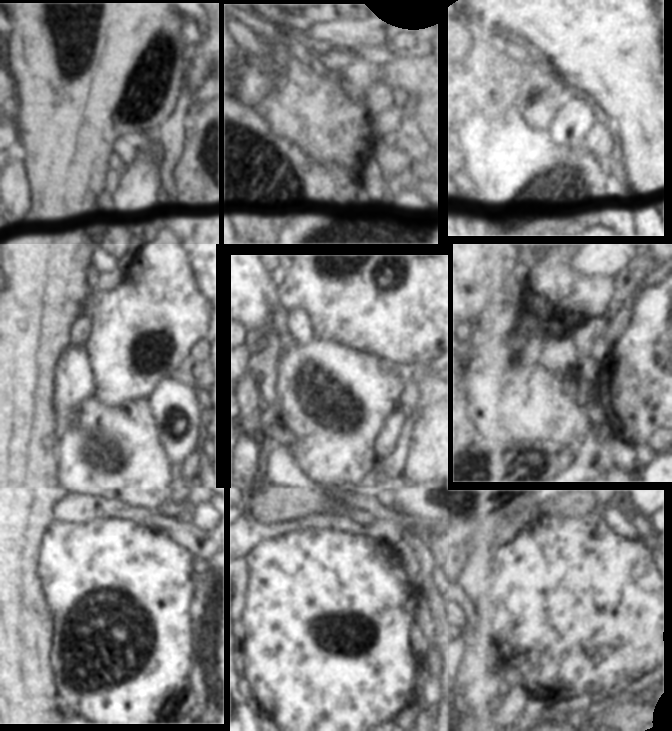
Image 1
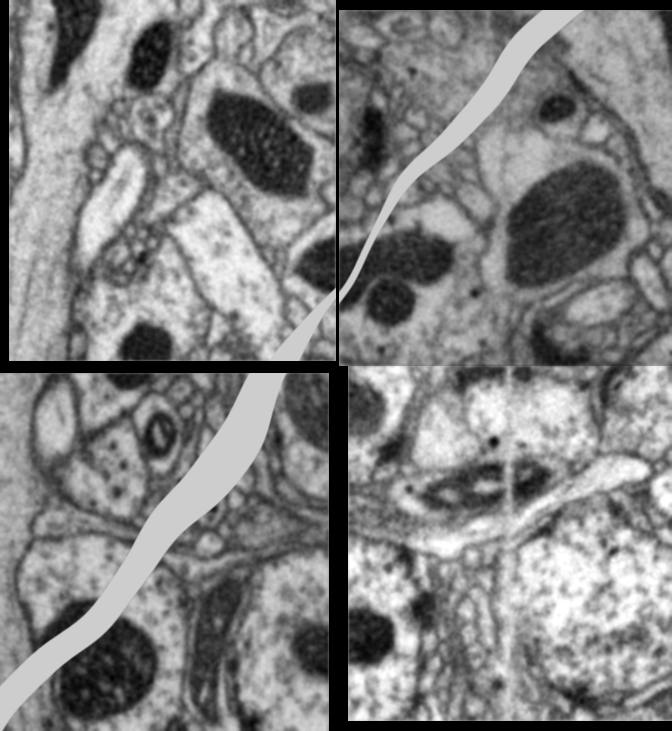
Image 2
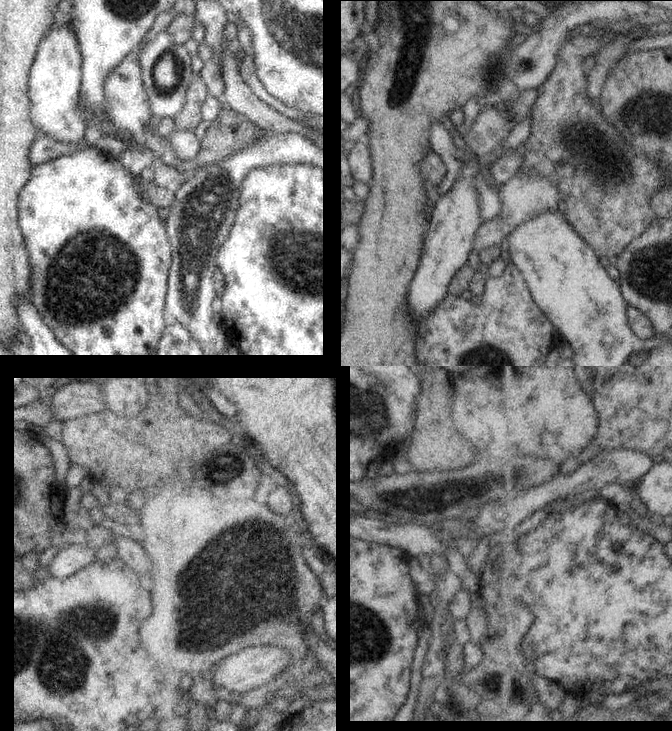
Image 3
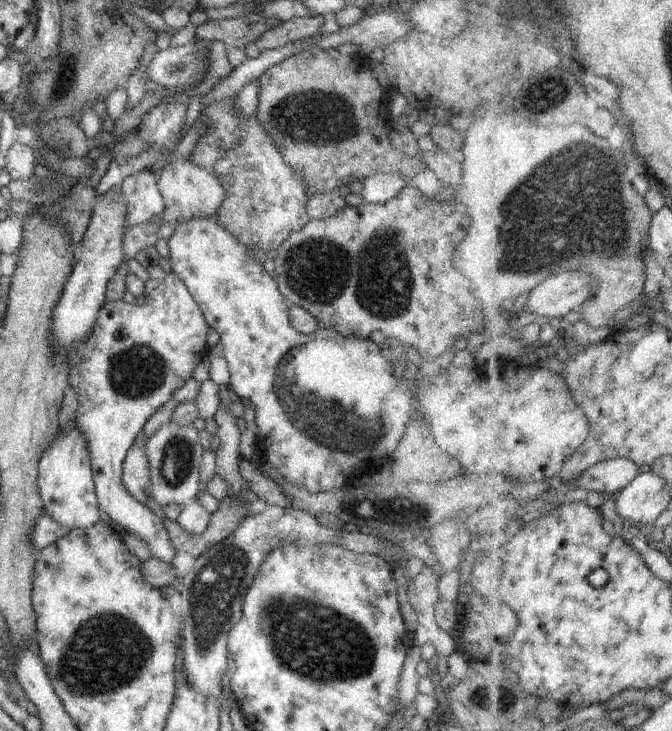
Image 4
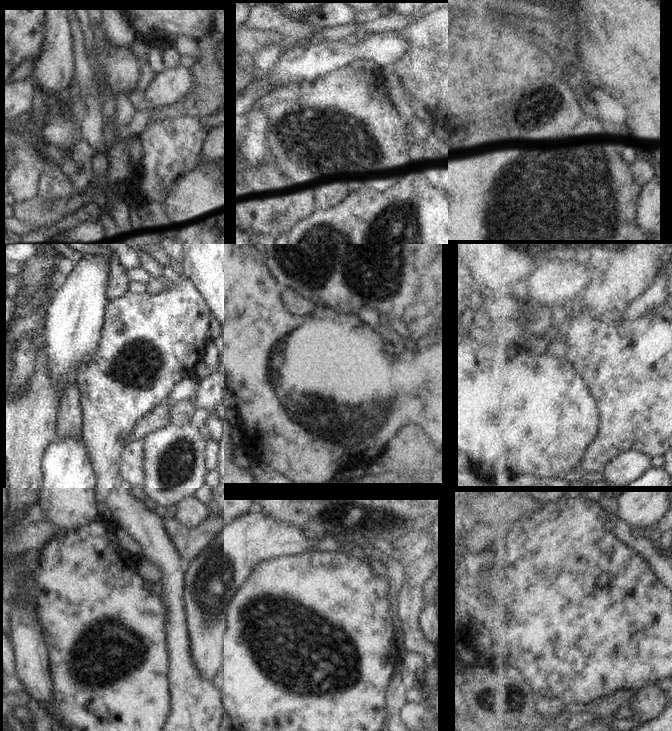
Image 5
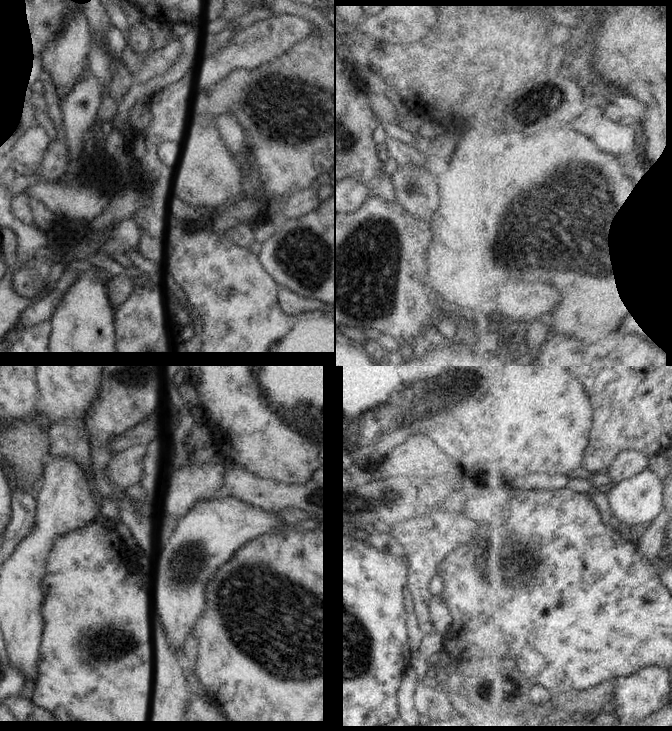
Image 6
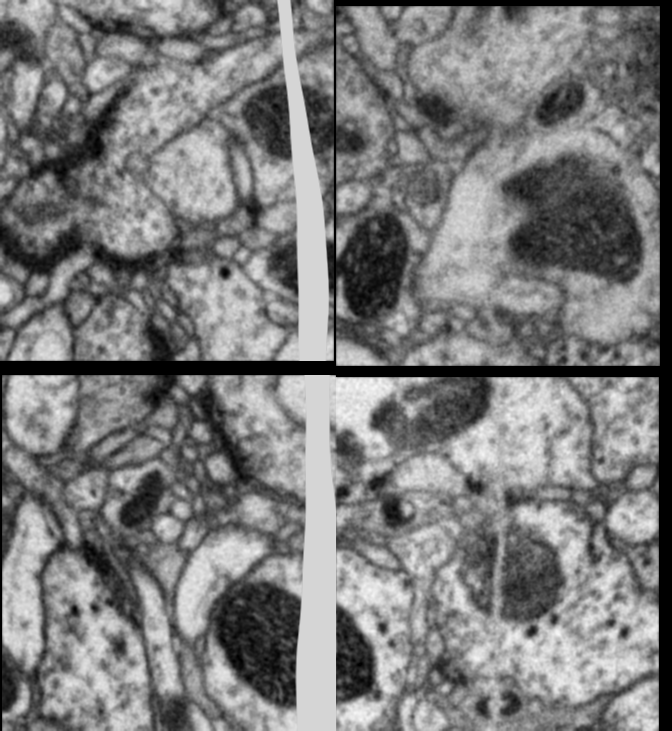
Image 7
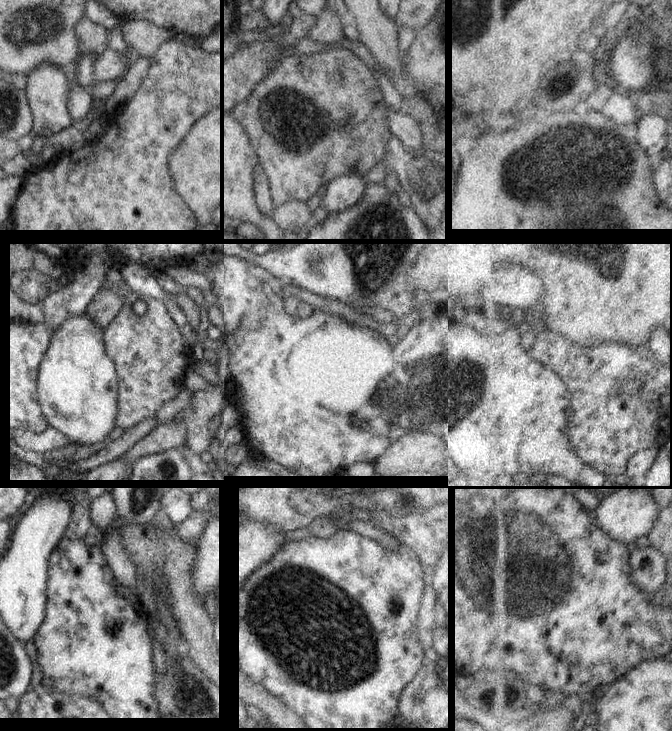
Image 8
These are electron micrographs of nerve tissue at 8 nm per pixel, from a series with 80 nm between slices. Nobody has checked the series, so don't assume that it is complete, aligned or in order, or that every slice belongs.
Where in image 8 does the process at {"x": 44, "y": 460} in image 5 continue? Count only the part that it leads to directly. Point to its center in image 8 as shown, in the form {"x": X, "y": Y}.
{"x": 19, "y": 583}

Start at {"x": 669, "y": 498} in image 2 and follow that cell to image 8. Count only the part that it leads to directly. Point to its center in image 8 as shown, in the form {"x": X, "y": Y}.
{"x": 630, "y": 514}

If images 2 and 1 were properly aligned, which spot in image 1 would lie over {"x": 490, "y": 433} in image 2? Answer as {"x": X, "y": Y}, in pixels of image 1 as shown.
{"x": 480, "y": 423}

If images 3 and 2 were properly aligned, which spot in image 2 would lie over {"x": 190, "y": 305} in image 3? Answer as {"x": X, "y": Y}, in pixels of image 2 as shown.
{"x": 203, "y": 694}

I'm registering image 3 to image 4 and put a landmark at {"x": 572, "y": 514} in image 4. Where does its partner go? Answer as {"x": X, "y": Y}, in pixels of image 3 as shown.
{"x": 586, "y": 503}

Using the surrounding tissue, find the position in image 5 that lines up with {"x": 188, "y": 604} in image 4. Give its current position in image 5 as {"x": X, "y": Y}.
{"x": 190, "y": 601}

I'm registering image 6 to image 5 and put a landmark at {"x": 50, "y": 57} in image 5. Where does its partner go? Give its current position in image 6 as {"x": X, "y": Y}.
{"x": 59, "y": 27}

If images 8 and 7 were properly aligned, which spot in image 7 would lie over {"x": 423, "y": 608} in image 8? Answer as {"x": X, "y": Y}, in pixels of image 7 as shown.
{"x": 412, "y": 622}

